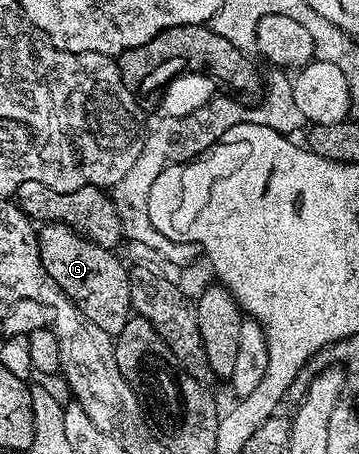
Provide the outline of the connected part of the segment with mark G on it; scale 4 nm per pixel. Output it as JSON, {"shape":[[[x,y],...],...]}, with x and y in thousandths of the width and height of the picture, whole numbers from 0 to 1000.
{"shape":[[[136,487],[117,500],[125,502],[103,509],[103,553],[114,559],[120,593],[131,593],[156,628],[240,698],[276,716],[276,725],[309,742],[326,740],[365,698],[351,581],[337,581],[306,546],[256,535],[187,491]]]}

